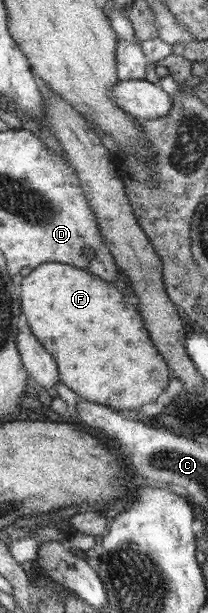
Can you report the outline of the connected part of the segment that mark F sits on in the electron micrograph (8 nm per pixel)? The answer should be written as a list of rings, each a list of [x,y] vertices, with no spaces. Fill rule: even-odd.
[[[46,262],[23,280],[21,300],[35,336],[57,358],[61,380],[83,398],[91,402],[103,402],[105,406],[120,411],[135,410],[139,406],[155,402],[169,386],[173,376],[167,359],[163,358],[151,340],[149,330],[145,328],[145,318],[137,306],[129,304],[117,286],[70,264]]]

